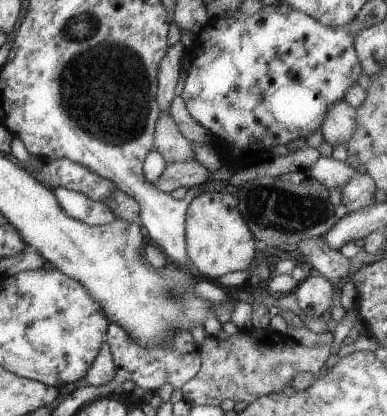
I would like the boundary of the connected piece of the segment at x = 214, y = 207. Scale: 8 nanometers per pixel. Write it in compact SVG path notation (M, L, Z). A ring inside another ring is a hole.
M209 191L195 197L186 210L186 249L196 274L213 280L236 270L254 267L261 254L255 237L238 209L239 199L230 193Z

